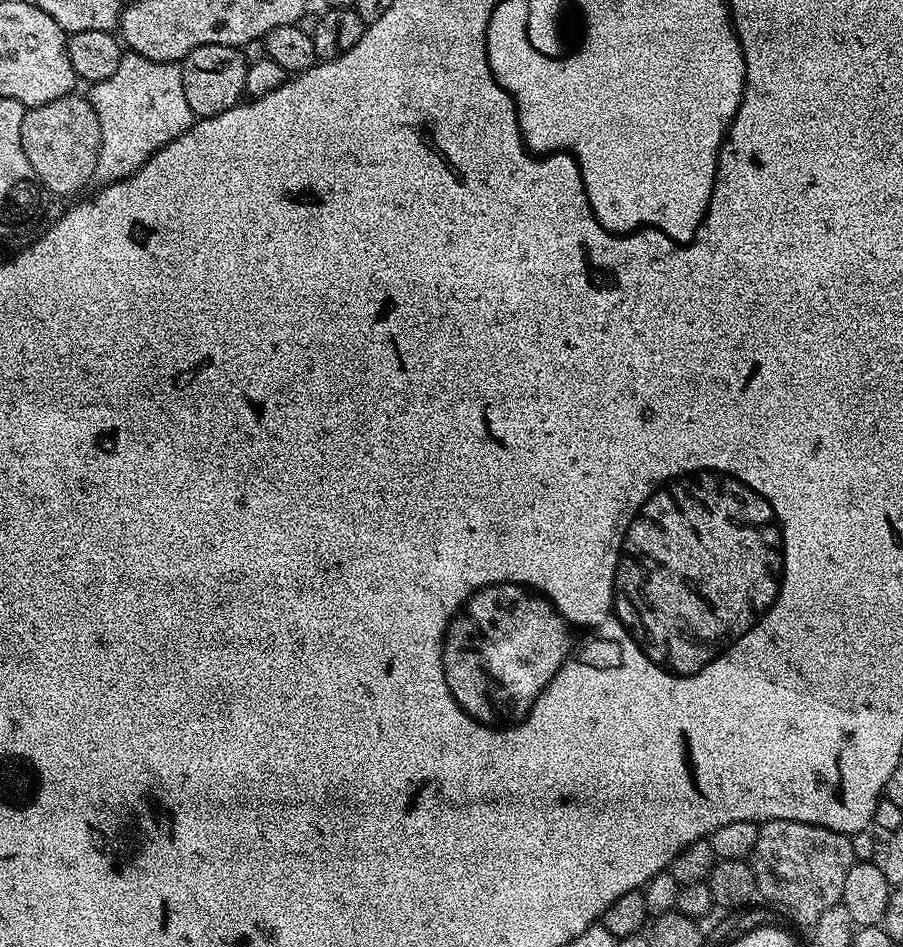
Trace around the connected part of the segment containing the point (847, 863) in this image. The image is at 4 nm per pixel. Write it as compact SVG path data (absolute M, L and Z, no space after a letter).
M793 820L763 821L758 830L758 842L754 842L754 850L750 857L757 893L760 896L764 895L770 903L777 904L782 911L788 912L794 923L805 926L816 924L825 910L841 903L846 874L856 862L851 842L845 833Z

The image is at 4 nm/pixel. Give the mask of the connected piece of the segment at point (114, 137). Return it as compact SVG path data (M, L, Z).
M128 52L121 55L118 70L114 70L110 78L91 85L90 91L94 114L98 114L98 130L102 132L102 146L98 150L95 175L101 185L126 179L141 168L159 148L174 142L174 138L181 136L194 123L192 111L186 102L186 93L182 90L182 70L179 63L154 62L150 58L142 58L136 52Z

